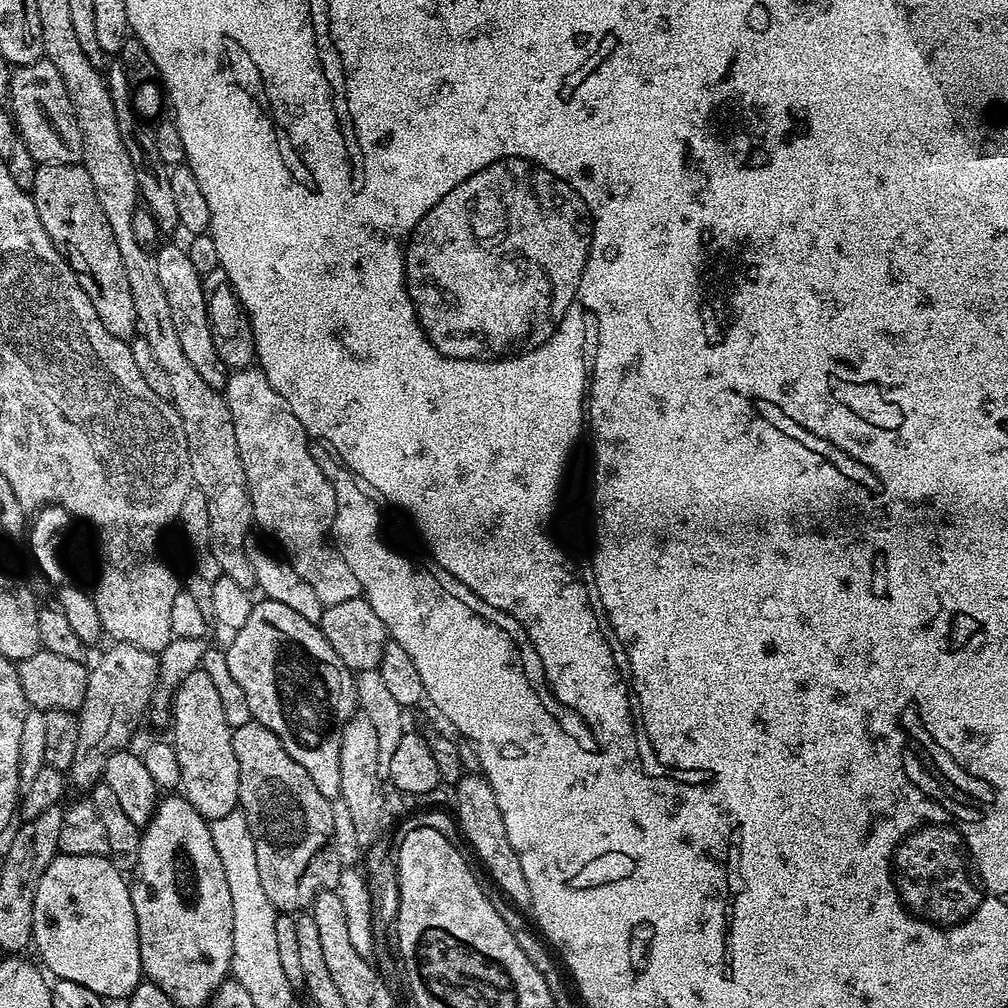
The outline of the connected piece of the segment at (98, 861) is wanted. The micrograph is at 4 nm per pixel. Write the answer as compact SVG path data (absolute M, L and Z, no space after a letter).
M57 854L50 866L46 866L34 894L32 944L40 951L39 963L49 973L52 971L56 980L78 982L78 986L86 986L96 998L109 996L123 1001L131 996L140 984L142 973L138 922L134 918L132 889L125 873L119 872L107 856Z

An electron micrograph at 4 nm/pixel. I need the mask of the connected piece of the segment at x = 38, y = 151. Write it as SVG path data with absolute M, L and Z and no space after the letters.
M46 58L35 60L32 64L21 64L13 71L10 78L10 111L16 122L16 130L23 147L42 164L79 164L82 161L82 134L76 125L74 110L70 106L70 98L66 94L66 86L62 82L62 74L54 70L54 66Z

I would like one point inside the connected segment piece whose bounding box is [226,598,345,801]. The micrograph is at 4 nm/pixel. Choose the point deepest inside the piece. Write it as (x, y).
(291, 677)

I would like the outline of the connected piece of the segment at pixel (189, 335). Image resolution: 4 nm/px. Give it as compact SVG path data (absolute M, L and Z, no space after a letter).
M168 244L155 253L158 266L158 279L162 290L166 290L166 303L170 305L170 315L178 333L186 358L198 370L198 374L210 386L223 389L228 383L230 369L218 358L218 349L214 346L214 334L210 330L210 318L206 314L206 298L204 297L204 277L190 262L187 247Z

